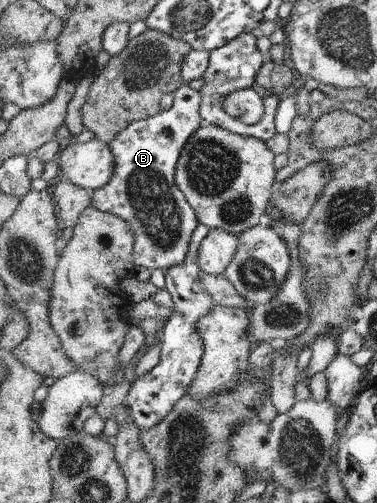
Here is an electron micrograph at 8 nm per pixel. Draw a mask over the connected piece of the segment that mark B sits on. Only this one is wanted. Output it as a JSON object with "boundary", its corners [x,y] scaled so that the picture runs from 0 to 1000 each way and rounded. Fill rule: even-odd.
{"boundary":[[[483,167],[462,187],[456,213],[390,237],[371,237],[313,262],[286,288],[302,308],[302,348],[281,370],[239,384],[241,406],[265,421],[302,423],[355,453],[355,525],[443,537],[493,515],[504,469],[531,439],[472,374],[464,338],[499,274],[541,249],[533,185]]]}

